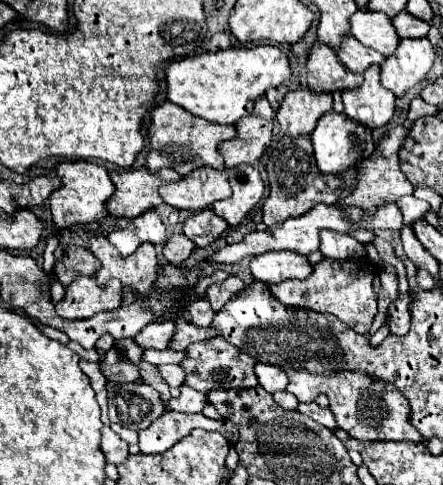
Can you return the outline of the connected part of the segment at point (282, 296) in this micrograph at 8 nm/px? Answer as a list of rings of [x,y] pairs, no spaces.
[[[322,259],[314,265],[314,275],[310,279],[288,279],[286,283],[276,283],[268,285],[270,293],[282,301],[286,307],[304,307],[310,311],[320,311],[320,313],[330,313],[338,317],[346,327],[358,333],[368,333],[376,315],[378,307],[378,297],[372,287],[374,277],[378,275],[378,269],[366,267],[362,259]]]

